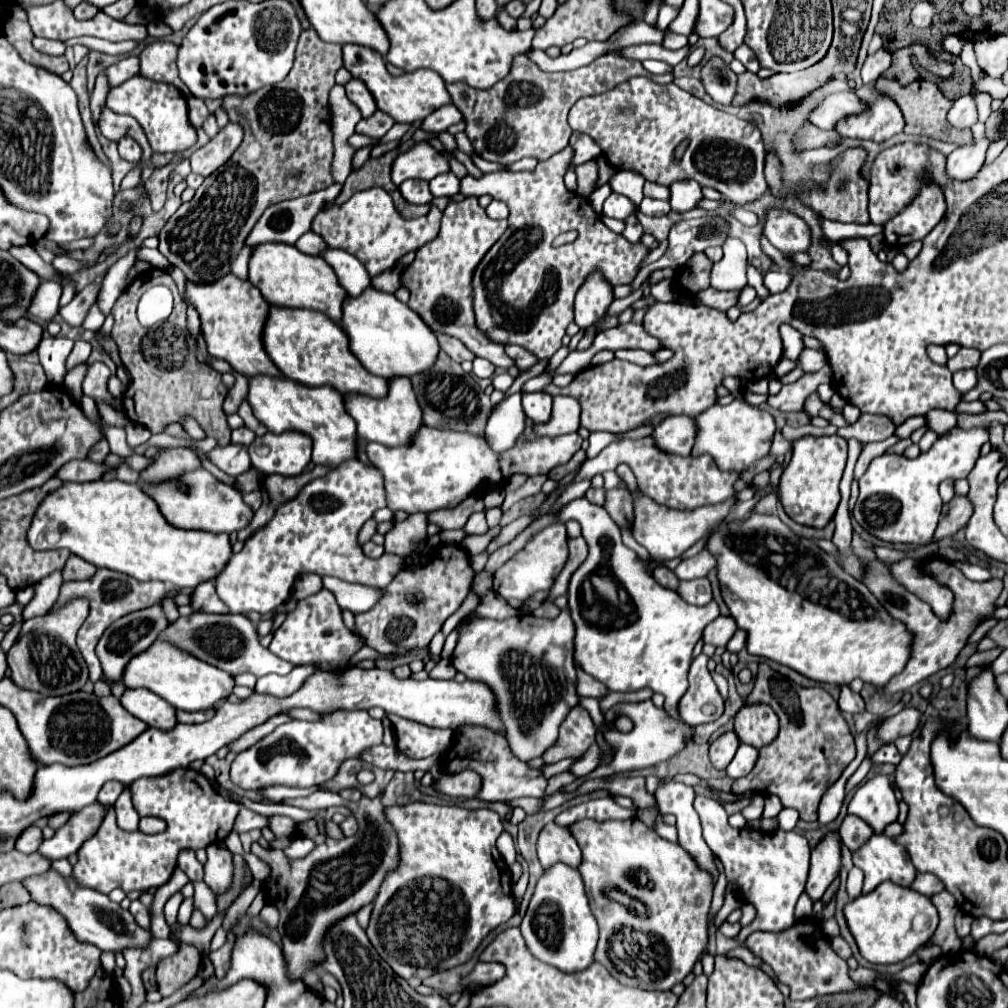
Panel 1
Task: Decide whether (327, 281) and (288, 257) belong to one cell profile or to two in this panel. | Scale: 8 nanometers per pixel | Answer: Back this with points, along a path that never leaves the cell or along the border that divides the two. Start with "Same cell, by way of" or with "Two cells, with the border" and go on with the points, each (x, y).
Same cell, by way of (306, 270)

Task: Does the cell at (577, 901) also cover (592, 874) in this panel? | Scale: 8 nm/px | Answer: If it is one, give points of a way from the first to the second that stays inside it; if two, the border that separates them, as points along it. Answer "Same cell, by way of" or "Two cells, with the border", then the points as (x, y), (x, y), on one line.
Two cells, with the border (577, 869), (582, 876), (585, 892), (588, 899), (590, 899), (590, 907), (598, 924), (598, 942), (594, 953), (594, 961)

